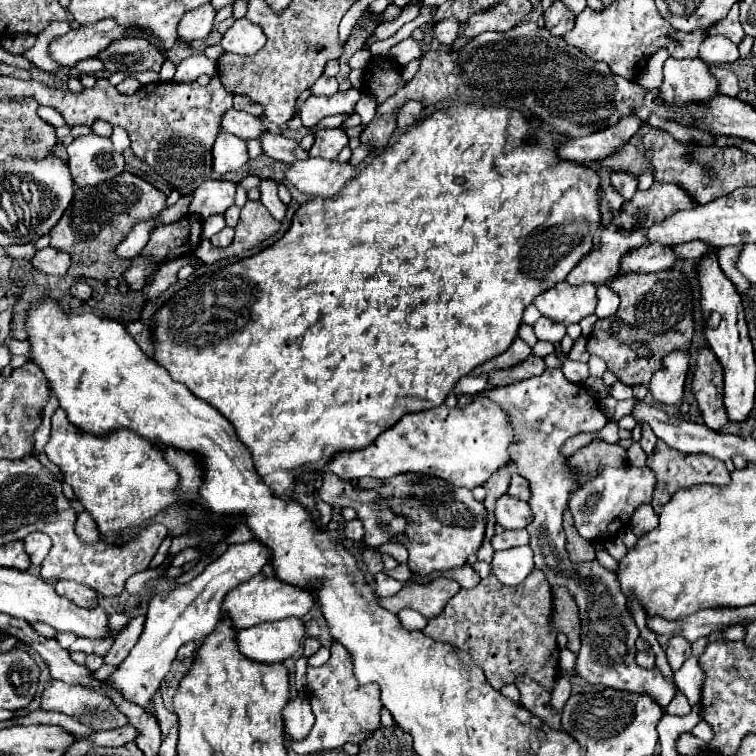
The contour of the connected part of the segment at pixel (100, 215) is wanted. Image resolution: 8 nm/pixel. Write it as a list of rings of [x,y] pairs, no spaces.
[[[123,171],[121,175],[107,179],[99,185],[79,187],[75,191],[73,201],[69,203],[67,211],[63,213],[63,219],[51,229],[51,247],[67,251],[73,259],[69,267],[69,275],[79,277],[91,277],[105,281],[107,277],[119,279],[119,293],[129,295],[131,287],[127,281],[123,281],[123,273],[133,265],[133,259],[121,259],[115,249],[125,239],[125,235],[135,227],[135,223],[151,221],[159,217],[159,213],[165,209],[165,193],[157,191],[151,183],[143,181],[141,177]]]

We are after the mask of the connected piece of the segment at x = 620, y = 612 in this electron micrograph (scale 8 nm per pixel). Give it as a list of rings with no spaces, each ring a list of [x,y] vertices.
[[[545,369],[543,375],[531,377],[513,385],[505,387],[489,387],[481,391],[477,397],[485,397],[495,401],[507,415],[509,415],[509,427],[513,431],[515,443],[509,447],[509,457],[511,463],[517,467],[517,473],[529,481],[529,491],[531,499],[527,501],[533,513],[531,523],[527,525],[529,537],[529,547],[535,553],[535,567],[541,569],[551,585],[567,585],[569,591],[573,593],[579,609],[581,609],[581,651],[577,657],[577,675],[583,677],[587,683],[601,683],[611,689],[619,691],[629,691],[629,693],[647,693],[657,705],[667,707],[669,701],[675,695],[675,685],[667,683],[661,675],[661,671],[655,669],[641,669],[635,663],[635,641],[639,637],[639,629],[633,621],[633,615],[625,607],[625,595],[615,587],[615,575],[601,567],[597,561],[585,563],[585,565],[571,565],[567,551],[565,551],[565,533],[563,533],[563,513],[567,511],[567,499],[569,493],[577,485],[577,473],[579,469],[569,465],[569,459],[561,453],[563,443],[577,435],[577,433],[599,433],[607,425],[607,417],[599,409],[599,401],[587,391],[585,385],[575,385],[565,379],[561,369]]]

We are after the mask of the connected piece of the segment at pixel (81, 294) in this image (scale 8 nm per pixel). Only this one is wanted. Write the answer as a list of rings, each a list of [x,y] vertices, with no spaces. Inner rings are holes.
[[[75,281],[73,283],[73,287],[71,287],[71,295],[73,297],[79,297],[79,299],[83,299],[83,301],[89,301],[91,299],[91,287],[85,283],[85,281]]]

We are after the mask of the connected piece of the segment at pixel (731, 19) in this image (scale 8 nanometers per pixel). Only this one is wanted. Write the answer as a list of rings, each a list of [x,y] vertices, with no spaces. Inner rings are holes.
[[[735,3],[731,7],[729,15],[723,21],[715,23],[711,29],[707,29],[707,33],[709,35],[723,35],[723,37],[731,39],[735,45],[739,45],[743,41],[743,37],[745,37],[745,31],[743,31],[743,27],[739,23],[739,5]]]

